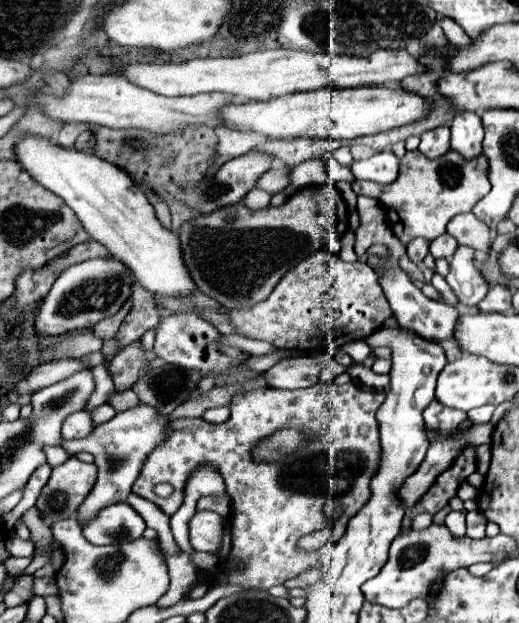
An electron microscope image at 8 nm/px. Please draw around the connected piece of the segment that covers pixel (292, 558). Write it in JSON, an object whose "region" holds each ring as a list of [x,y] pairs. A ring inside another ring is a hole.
{"region":[[[318,382],[312,388],[304,390],[276,390],[262,388],[246,394],[236,394],[232,400],[232,416],[224,424],[208,424],[204,418],[184,418],[174,420],[168,430],[168,438],[162,446],[158,446],[148,460],[134,484],[134,492],[154,504],[168,516],[172,516],[180,502],[184,502],[184,486],[190,476],[200,466],[214,468],[226,484],[226,492],[232,500],[232,552],[226,562],[226,580],[228,584],[240,584],[244,588],[262,588],[268,590],[276,584],[284,584],[288,578],[298,576],[308,570],[304,566],[304,552],[298,552],[298,538],[318,532],[326,526],[332,530],[332,540],[340,540],[348,520],[370,500],[370,480],[376,476],[380,468],[380,430],[376,412],[384,402],[382,392],[366,392],[354,382],[336,386]],[[278,430],[296,430],[306,436],[306,444],[296,452],[288,454],[286,460],[278,462],[256,462],[252,450],[266,436],[272,436]],[[160,482],[168,482],[174,486],[174,494],[170,498],[158,498],[154,486]],[[326,502],[338,502],[342,506],[342,514],[336,522],[328,524],[324,506]]]}

